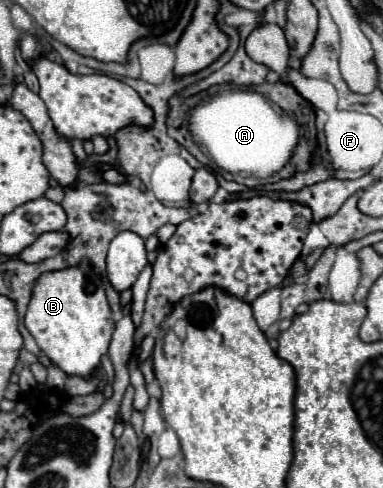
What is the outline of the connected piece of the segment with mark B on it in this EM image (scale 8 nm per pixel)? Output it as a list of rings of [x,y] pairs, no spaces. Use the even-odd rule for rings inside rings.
[[[87,262],[41,274],[27,306],[25,328],[39,344],[41,352],[65,374],[89,378],[99,366],[101,356],[107,354],[115,328],[99,274],[91,270]]]

